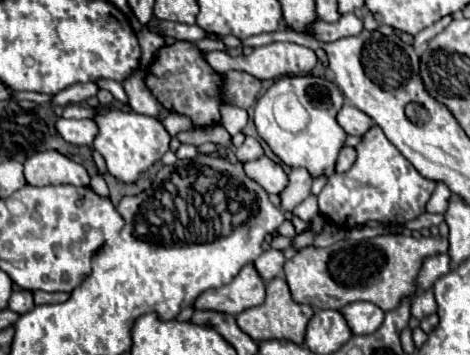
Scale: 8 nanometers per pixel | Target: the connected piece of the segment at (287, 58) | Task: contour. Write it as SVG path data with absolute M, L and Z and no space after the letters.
M271 42L267 46L255 48L249 56L237 56L237 58L231 58L225 52L209 52L205 56L205 60L219 74L225 74L229 70L243 70L243 72L249 72L251 76L259 78L261 82L275 80L281 76L305 76L305 74L311 74L311 70L317 66L315 52L305 48L305 46L293 44L293 42Z

